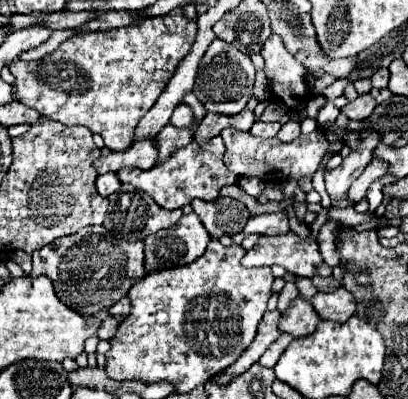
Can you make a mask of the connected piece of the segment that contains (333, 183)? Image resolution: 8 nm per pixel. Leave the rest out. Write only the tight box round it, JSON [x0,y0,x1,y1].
[325,129,379,201]

